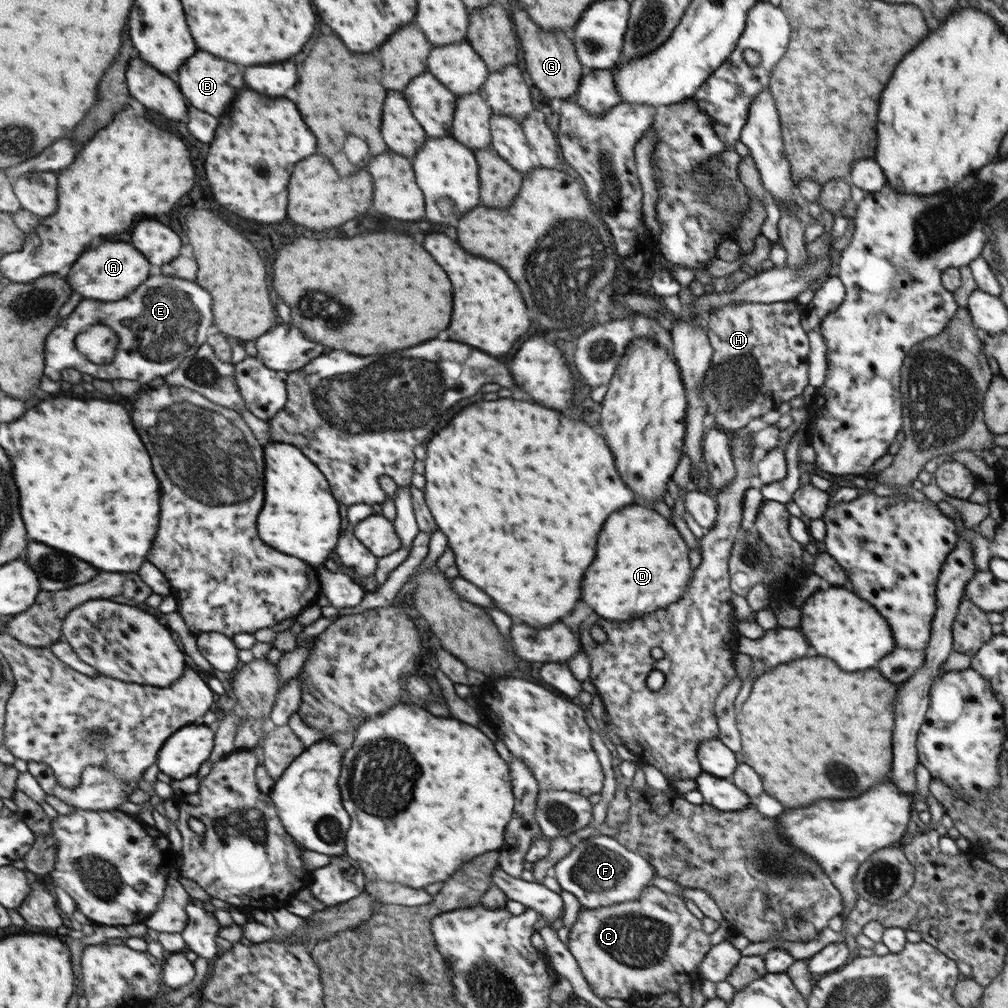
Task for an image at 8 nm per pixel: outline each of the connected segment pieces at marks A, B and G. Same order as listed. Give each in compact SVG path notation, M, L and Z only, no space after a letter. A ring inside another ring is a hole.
M105 242L95 250L85 252L85 256L81 256L77 264L73 264L69 272L69 282L73 284L73 290L83 294L85 298L113 302L129 296L149 276L151 276L151 264L135 246L125 242Z
M197 52L197 56L193 56L188 60L179 71L178 84L182 88L187 100L197 106L199 110L205 110L213 116L221 116L231 102L235 100L235 96L241 90L241 68L237 64L231 64L227 60L221 60L209 52Z
M515 1L516 5L513 6L513 20L514 23L516 24L516 35L519 37L520 39L520 43L521 43L521 52L522 52L522 61L521 63L525 65L525 70L527 71L527 74L529 74L530 78L531 78L531 82L533 82L533 84L541 91L541 94L543 94L543 96L545 98L548 98L549 100L553 100L554 98L558 98L559 100L567 100L567 98L571 98L571 96L573 96L573 94L575 94L575 90L578 90L579 84L581 83L581 63L580 63L580 59L579 57L576 55L576 49L574 48L574 44L571 44L571 40L567 40L567 34L565 34L564 31L561 32L549 32L549 34L547 34L547 32L541 32L541 30L539 30L539 28L537 28L537 26L535 26L535 24L533 24L533 22L531 22L531 20L529 20L529 18L527 18L527 14L525 14L525 12L523 12L523 10L519 10L519 8L521 8L521 5L519 4L519 6L517 6L517 1Z

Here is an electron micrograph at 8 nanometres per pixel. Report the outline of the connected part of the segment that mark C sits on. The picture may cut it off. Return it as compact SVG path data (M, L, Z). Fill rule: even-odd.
M649 885L635 900L579 910L575 923L569 928L566 948L573 955L589 988L601 1000L617 998L627 1001L631 996L639 998L647 994L658 996L678 992L682 984L696 981L695 966L709 952L709 942L702 922L685 908L683 898Z

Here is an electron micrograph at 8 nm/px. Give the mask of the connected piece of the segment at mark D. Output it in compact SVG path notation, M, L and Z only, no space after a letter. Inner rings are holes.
M634 502L633 506L621 508L621 512L609 516L609 524L605 524L605 532L601 532L601 544L597 544L597 560L593 560L589 572L585 572L585 592L581 592L581 600L607 620L629 620L675 602L691 578L687 546L679 532L653 507Z

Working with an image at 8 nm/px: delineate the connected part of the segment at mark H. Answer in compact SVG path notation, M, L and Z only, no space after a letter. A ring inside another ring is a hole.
M793 300L771 304L738 302L721 306L706 317L706 336L712 357L704 374L707 391L703 391L702 386L702 399L706 404L706 414L711 414L715 426L728 435L747 426L747 420L773 410L779 402L789 402L807 386L807 338L800 326L801 307Z

